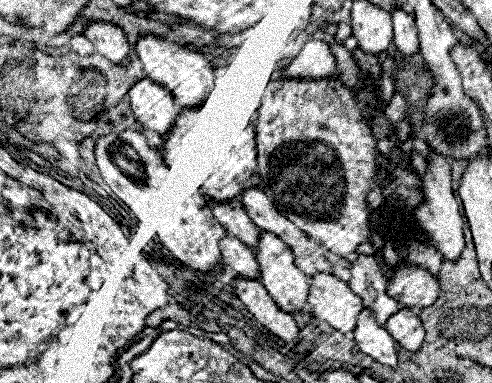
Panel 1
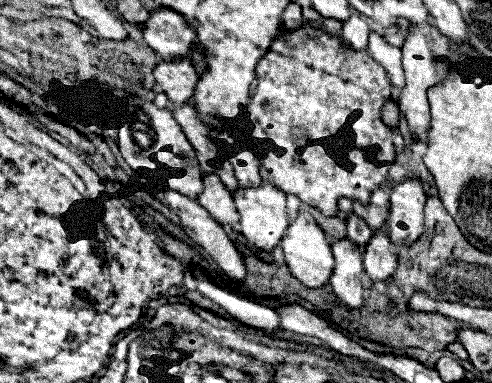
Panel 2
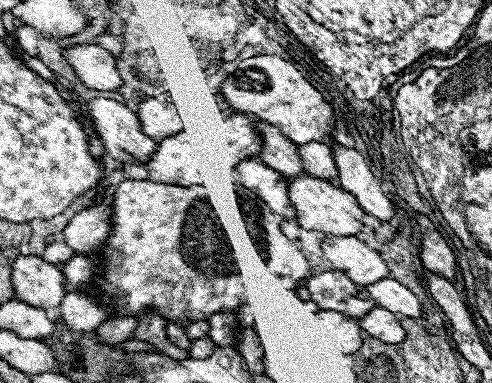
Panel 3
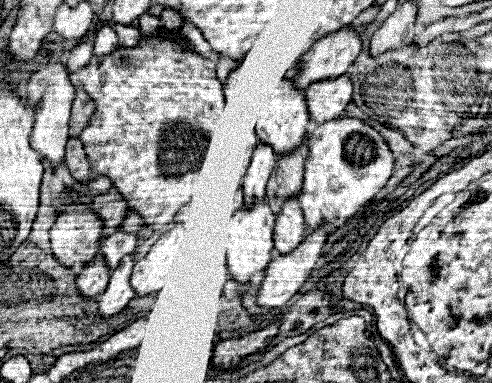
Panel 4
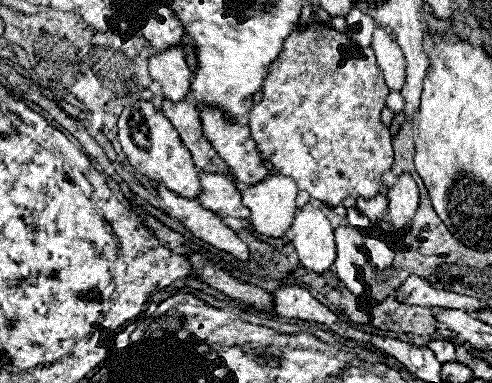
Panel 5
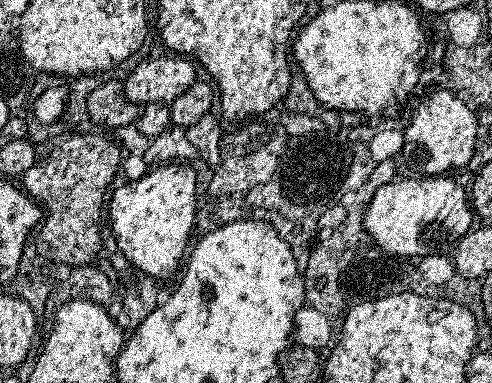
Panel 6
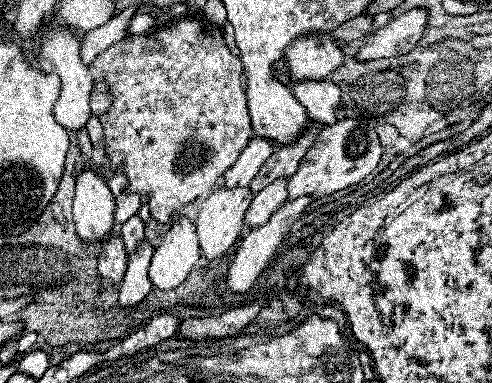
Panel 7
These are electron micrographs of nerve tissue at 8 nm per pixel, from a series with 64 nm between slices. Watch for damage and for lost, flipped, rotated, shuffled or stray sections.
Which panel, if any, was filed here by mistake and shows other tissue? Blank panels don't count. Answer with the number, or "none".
6

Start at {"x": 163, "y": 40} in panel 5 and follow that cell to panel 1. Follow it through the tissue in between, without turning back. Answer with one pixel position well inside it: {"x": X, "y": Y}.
{"x": 185, "y": 73}

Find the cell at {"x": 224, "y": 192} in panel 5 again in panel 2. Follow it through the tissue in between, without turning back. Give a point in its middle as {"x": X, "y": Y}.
{"x": 217, "y": 200}

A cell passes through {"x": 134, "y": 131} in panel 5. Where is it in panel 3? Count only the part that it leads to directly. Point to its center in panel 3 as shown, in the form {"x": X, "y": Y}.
{"x": 290, "y": 101}

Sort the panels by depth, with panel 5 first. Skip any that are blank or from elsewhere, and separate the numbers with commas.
5, 2, 7, 4, 3, 1

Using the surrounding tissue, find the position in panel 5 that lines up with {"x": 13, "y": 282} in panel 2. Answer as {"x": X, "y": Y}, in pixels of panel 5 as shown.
{"x": 14, "y": 287}

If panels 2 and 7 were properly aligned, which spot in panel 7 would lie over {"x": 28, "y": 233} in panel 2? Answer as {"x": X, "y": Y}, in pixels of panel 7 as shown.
{"x": 450, "y": 246}

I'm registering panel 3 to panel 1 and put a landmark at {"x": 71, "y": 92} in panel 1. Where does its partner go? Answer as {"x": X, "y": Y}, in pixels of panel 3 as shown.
{"x": 207, "y": 40}

